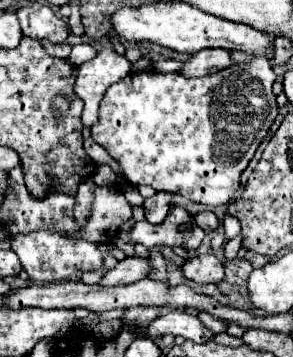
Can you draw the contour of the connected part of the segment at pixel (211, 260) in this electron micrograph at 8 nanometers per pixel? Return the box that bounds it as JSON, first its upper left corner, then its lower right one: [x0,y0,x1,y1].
[182,254,224,284]

